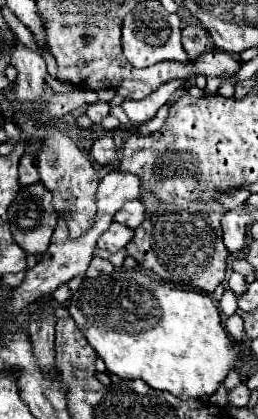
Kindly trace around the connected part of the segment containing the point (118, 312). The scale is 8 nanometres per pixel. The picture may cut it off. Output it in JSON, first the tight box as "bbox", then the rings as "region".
{"bbox":[69,271,241,401],"region":[[[113,271],[111,277],[85,279],[73,293],[69,313],[111,375],[141,379],[183,401],[211,397],[227,373],[241,365],[241,349],[227,335],[209,295],[169,287],[143,271]]]}

